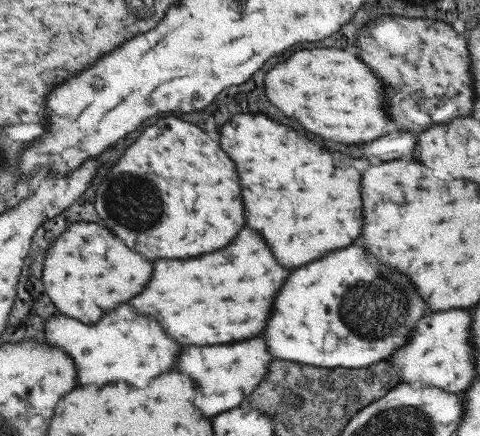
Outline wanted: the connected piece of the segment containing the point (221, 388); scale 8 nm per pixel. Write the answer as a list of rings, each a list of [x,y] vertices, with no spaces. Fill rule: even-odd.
[[[262,337],[258,339],[250,339],[250,341],[242,341],[242,343],[232,343],[232,345],[206,345],[206,347],[184,347],[182,355],[180,355],[180,365],[178,369],[182,373],[188,373],[190,377],[194,377],[194,381],[198,383],[198,397],[196,397],[196,405],[200,407],[202,415],[216,415],[228,409],[239,407],[242,401],[246,400],[260,386],[260,381],[266,377],[268,373],[268,365],[275,358],[269,353],[268,343]]]

